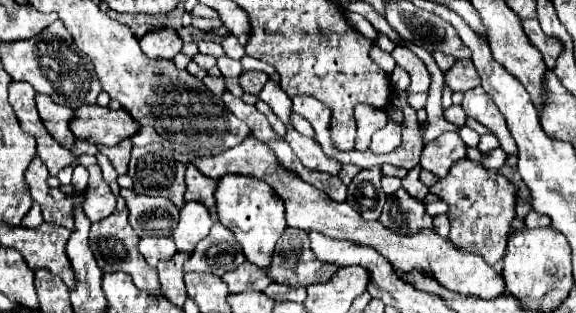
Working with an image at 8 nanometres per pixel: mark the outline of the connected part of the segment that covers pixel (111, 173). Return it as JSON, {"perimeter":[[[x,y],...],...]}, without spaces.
{"perimeter":[[[97,154],[97,160],[99,160],[99,166],[103,170],[103,178],[105,182],[111,186],[113,194],[117,196],[117,208],[111,216],[103,218],[101,222],[95,222],[91,224],[91,232],[89,232],[89,246],[95,254],[95,260],[97,260],[97,266],[103,270],[103,272],[127,272],[131,278],[133,278],[133,284],[139,288],[139,290],[145,290],[145,292],[151,292],[151,294],[159,294],[159,278],[157,278],[157,270],[147,266],[143,254],[139,252],[139,236],[135,234],[135,230],[131,228],[129,220],[127,220],[127,204],[125,200],[119,196],[119,184],[117,184],[117,172],[115,168],[111,166],[111,162],[103,156],[103,154]]]}

